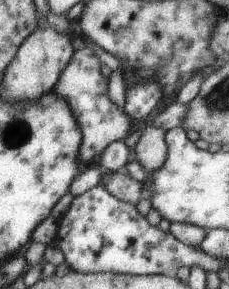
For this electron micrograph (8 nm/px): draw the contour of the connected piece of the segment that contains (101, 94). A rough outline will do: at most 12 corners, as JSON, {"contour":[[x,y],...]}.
{"contour":[[89,45],[72,54],[55,88],[82,132],[81,165],[124,140],[131,118],[109,99]]}

